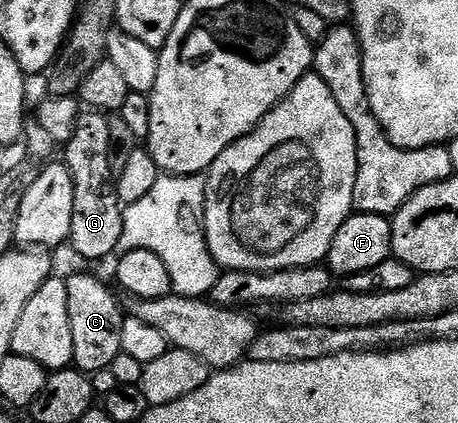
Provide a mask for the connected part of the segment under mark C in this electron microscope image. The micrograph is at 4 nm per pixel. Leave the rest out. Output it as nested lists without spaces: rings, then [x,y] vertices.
[[[74,274],[66,278],[68,288],[68,320],[72,324],[72,344],[74,345],[73,365],[82,373],[94,375],[102,369],[110,368],[112,360],[122,353],[120,328],[124,310],[118,307],[114,294],[98,278],[90,274]]]

